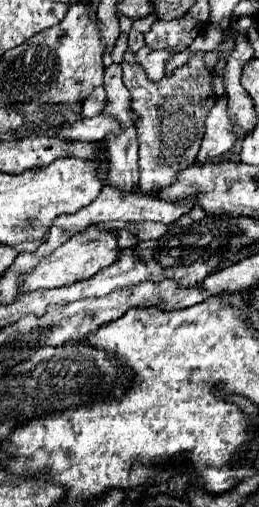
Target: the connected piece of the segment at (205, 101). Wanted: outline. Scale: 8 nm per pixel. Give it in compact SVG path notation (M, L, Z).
M132 52L124 54L120 66L124 70L124 84L132 94L132 110L140 116L136 122L140 144L138 192L142 196L150 196L166 186L172 186L180 170L196 162L194 158L204 136L204 122L210 108L214 106L212 72L204 66L202 54L190 58L188 64L174 70L170 78L160 82L150 82L144 76L144 70L136 64L136 56Z

